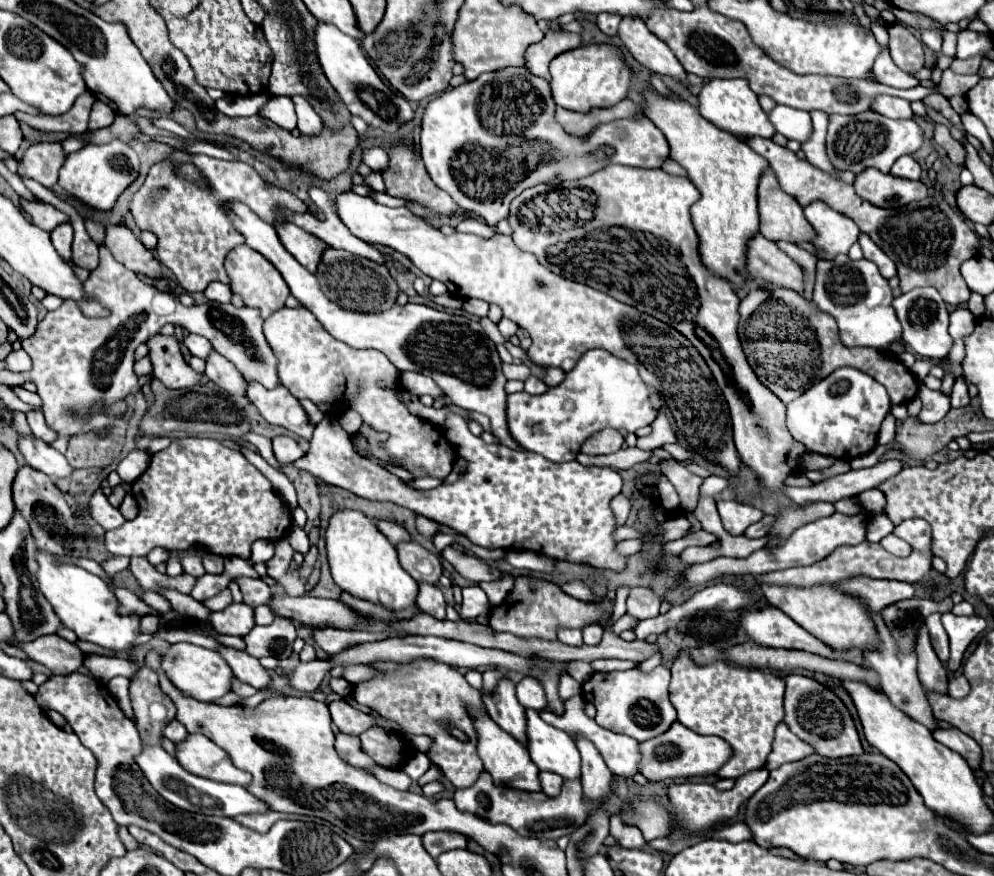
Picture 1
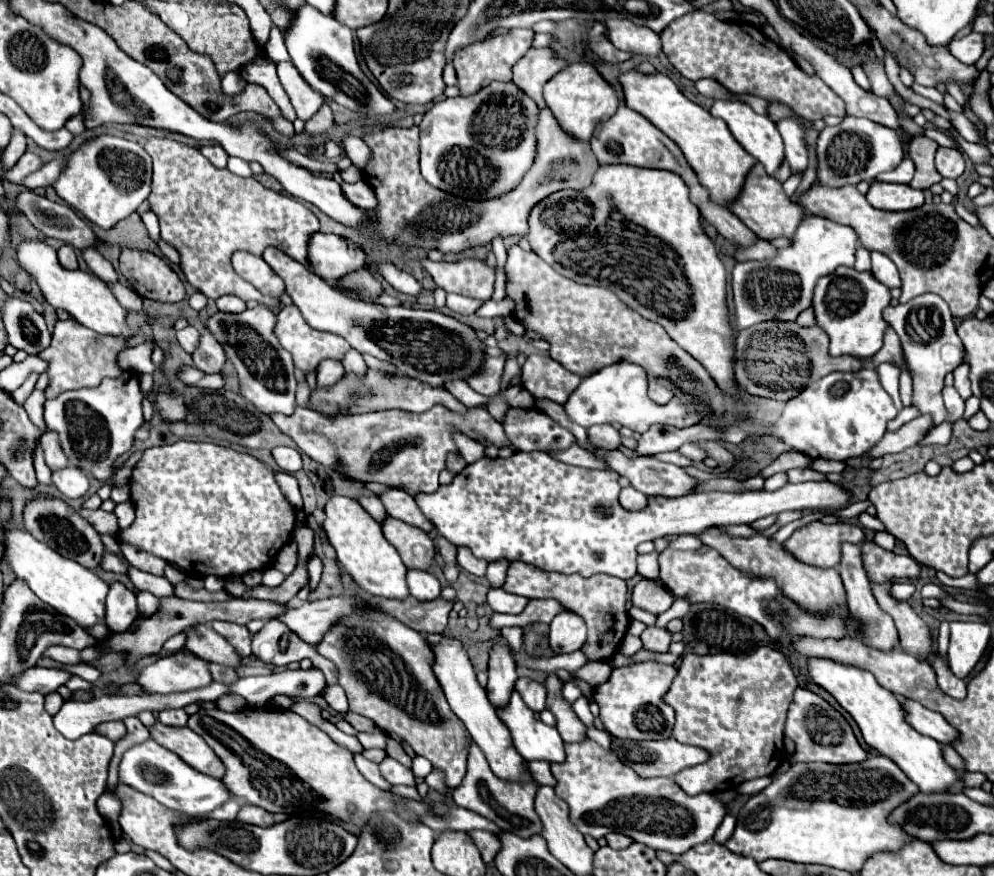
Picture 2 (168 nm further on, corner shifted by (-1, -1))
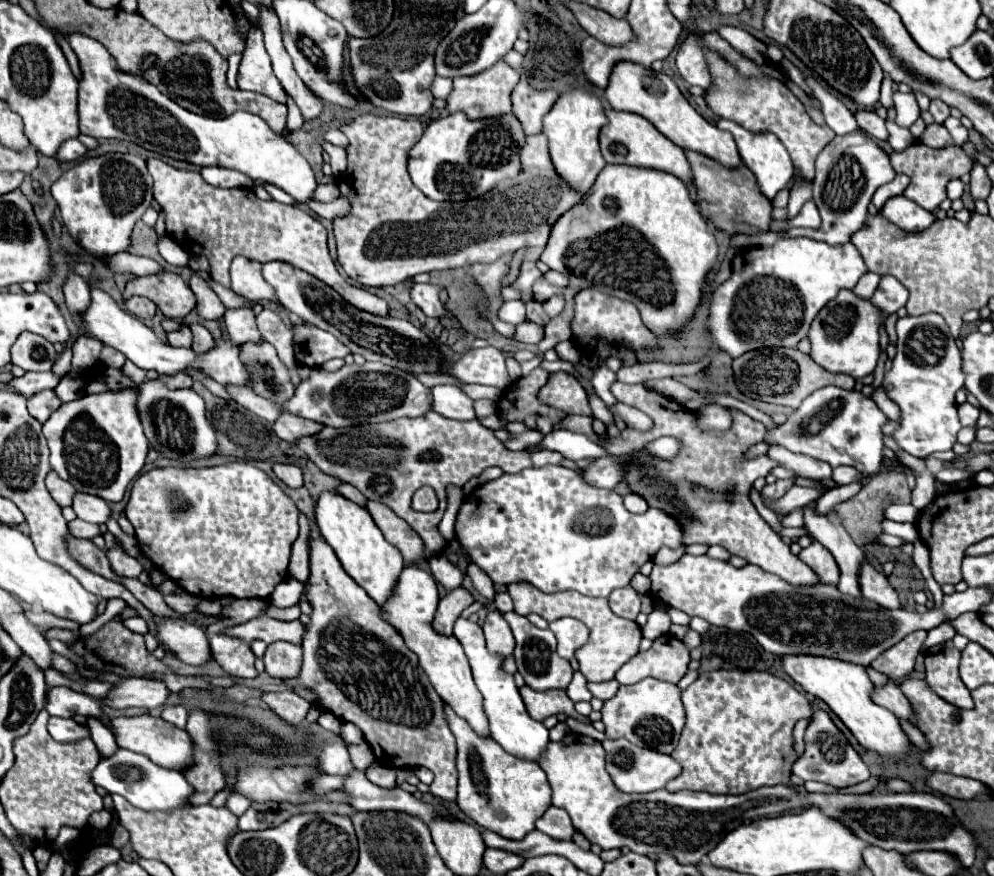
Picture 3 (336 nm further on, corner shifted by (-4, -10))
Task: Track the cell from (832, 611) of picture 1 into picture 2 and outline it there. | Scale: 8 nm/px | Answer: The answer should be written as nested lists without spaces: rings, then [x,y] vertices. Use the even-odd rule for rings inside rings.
[[[709,527],[703,533],[697,535],[707,547],[717,549],[727,561],[731,561],[737,569],[755,575],[755,577],[773,577],[777,585],[781,587],[783,595],[793,599],[797,605],[819,613],[819,615],[829,615],[833,609],[841,611],[841,607],[847,607],[845,601],[845,589],[839,577],[837,569],[821,569],[821,567],[811,567],[801,561],[797,561],[785,547],[783,543],[773,541],[771,537],[761,535],[759,531],[747,539],[743,537],[733,537],[721,527]]]

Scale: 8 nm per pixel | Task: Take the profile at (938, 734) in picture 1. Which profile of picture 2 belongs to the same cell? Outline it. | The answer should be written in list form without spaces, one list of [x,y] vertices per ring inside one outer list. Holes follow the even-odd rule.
[[[905,699],[903,709],[905,709],[905,721],[909,721],[913,729],[917,729],[919,733],[933,737],[935,741],[945,745],[951,745],[957,739],[957,731],[941,717],[941,713],[925,709],[921,703],[913,699]]]

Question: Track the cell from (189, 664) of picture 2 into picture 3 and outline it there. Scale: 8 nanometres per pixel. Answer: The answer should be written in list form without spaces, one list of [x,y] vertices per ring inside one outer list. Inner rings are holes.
[[[126,678],[124,682],[114,684],[114,694],[104,698],[104,704],[112,708],[144,708],[144,710],[154,710],[166,704],[166,698],[172,692],[168,686],[160,680],[154,678]]]

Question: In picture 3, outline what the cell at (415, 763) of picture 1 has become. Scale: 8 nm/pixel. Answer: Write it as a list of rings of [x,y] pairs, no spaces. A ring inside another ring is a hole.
[[[323,711],[318,719],[318,723],[326,730],[332,731],[333,733],[339,735],[342,721],[330,712]]]

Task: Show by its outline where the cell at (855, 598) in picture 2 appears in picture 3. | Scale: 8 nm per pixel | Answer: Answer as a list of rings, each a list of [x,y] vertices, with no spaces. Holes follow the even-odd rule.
[[[804,508],[804,526],[810,534],[810,538],[818,540],[822,546],[826,546],[832,556],[836,558],[840,566],[840,582],[836,584],[842,594],[860,598],[860,570],[866,562],[866,554],[852,536],[844,530],[844,526],[834,524],[828,520],[828,516],[818,516],[814,510]]]

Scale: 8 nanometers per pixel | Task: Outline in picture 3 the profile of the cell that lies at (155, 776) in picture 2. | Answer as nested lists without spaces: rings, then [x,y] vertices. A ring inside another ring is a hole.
[[[122,748],[112,758],[100,760],[100,764],[96,766],[96,770],[92,774],[92,782],[96,786],[102,786],[110,794],[124,796],[128,802],[132,802],[134,806],[138,806],[142,810],[162,810],[162,812],[192,806],[190,796],[196,792],[186,782],[184,774],[180,770],[162,768],[162,766],[154,764],[150,758],[146,758],[144,754],[136,754],[136,752],[122,750]]]

